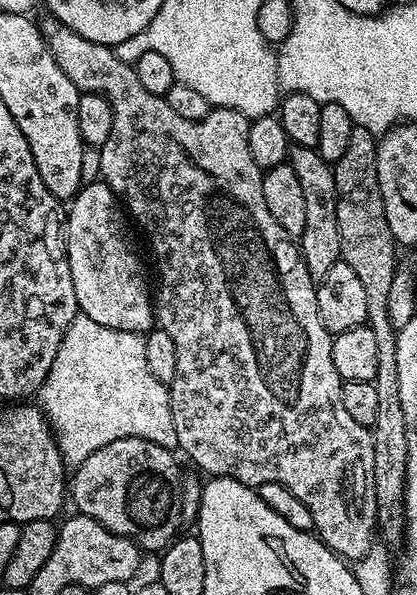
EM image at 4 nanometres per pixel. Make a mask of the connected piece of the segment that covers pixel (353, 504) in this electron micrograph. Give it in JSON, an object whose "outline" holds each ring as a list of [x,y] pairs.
{"outline":[[[45,17],[45,20],[40,20],[39,26],[41,35],[45,38],[46,45],[51,49],[51,53],[55,57],[59,69],[63,69],[63,73],[67,73],[67,77],[71,77],[71,81],[76,85],[77,90],[91,95],[102,95],[111,105],[111,113],[113,114],[113,120],[111,121],[111,137],[107,137],[105,144],[99,148],[101,152],[101,179],[117,194],[117,198],[122,208],[127,212],[128,218],[132,220],[132,222],[134,219],[134,221],[141,226],[141,231],[145,234],[146,241],[149,242],[149,251],[153,254],[154,261],[157,262],[157,283],[155,279],[153,310],[155,312],[156,326],[160,328],[160,330],[165,331],[167,337],[171,337],[171,341],[175,344],[175,377],[172,383],[168,384],[168,388],[169,400],[171,401],[171,421],[175,425],[175,437],[177,438],[177,447],[179,448],[180,454],[182,456],[185,454],[199,470],[206,471],[206,476],[209,477],[234,479],[254,489],[267,485],[268,483],[278,483],[279,485],[283,485],[283,489],[291,489],[291,493],[295,493],[295,497],[299,497],[299,501],[303,501],[303,505],[307,505],[307,513],[311,513],[313,531],[319,536],[321,542],[325,543],[335,554],[341,556],[341,558],[346,561],[362,559],[367,553],[367,549],[374,546],[375,543],[375,511],[371,506],[373,497],[373,466],[375,465],[373,432],[370,428],[359,425],[357,421],[352,420],[351,416],[347,414],[347,409],[343,409],[343,401],[341,400],[341,385],[343,380],[339,377],[339,373],[335,373],[335,361],[331,361],[333,336],[329,334],[329,331],[325,328],[323,321],[319,317],[315,280],[313,276],[309,274],[309,270],[305,263],[301,261],[301,253],[298,244],[289,238],[289,234],[279,225],[279,221],[275,221],[275,217],[271,217],[271,209],[267,209],[267,201],[263,201],[263,181],[261,180],[263,170],[255,163],[255,159],[251,157],[251,150],[248,145],[248,131],[251,120],[235,109],[215,107],[210,110],[207,118],[200,119],[199,121],[187,121],[187,117],[179,117],[179,113],[175,113],[175,109],[171,109],[171,105],[167,105],[167,101],[164,97],[156,95],[155,93],[147,93],[147,89],[143,89],[143,84],[139,82],[139,77],[135,73],[133,64],[119,61],[119,57],[114,48],[104,47],[95,41],[87,41],[85,37],[79,37],[79,33],[67,29],[67,25],[63,25],[58,19],[52,17]]]}

